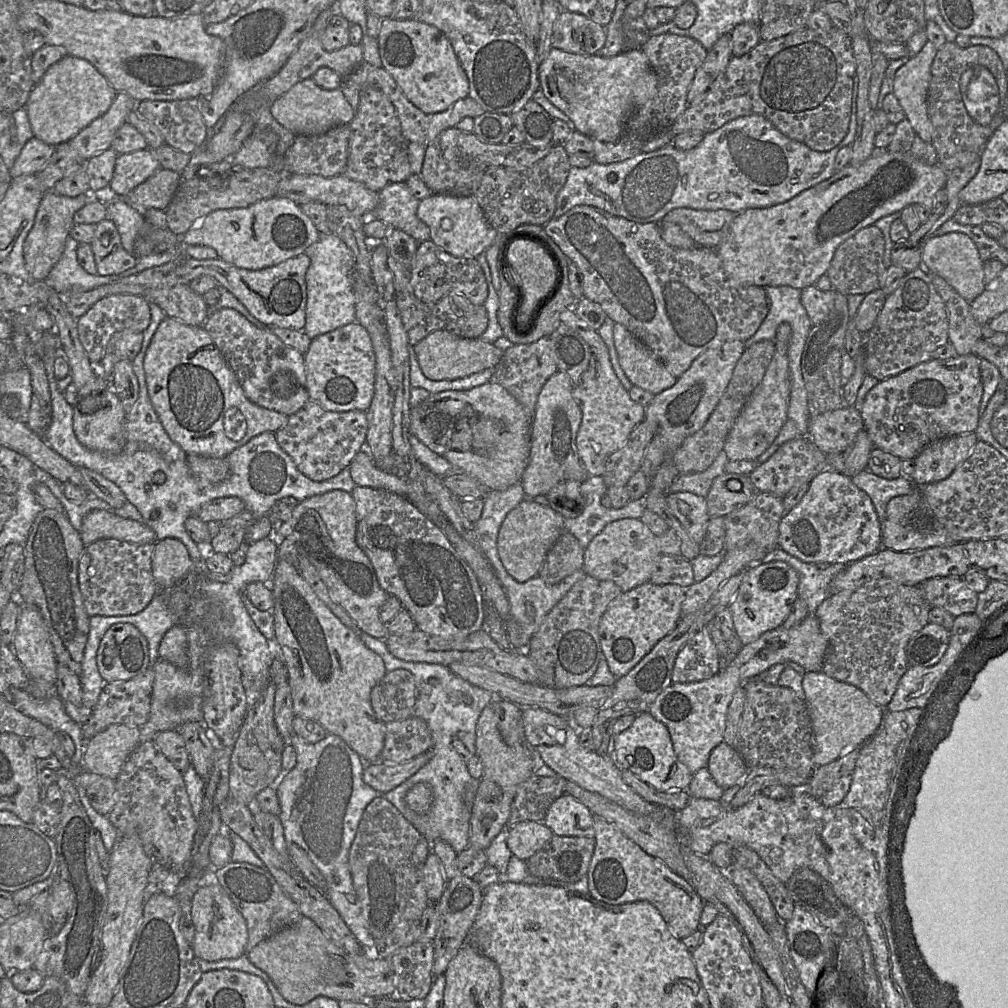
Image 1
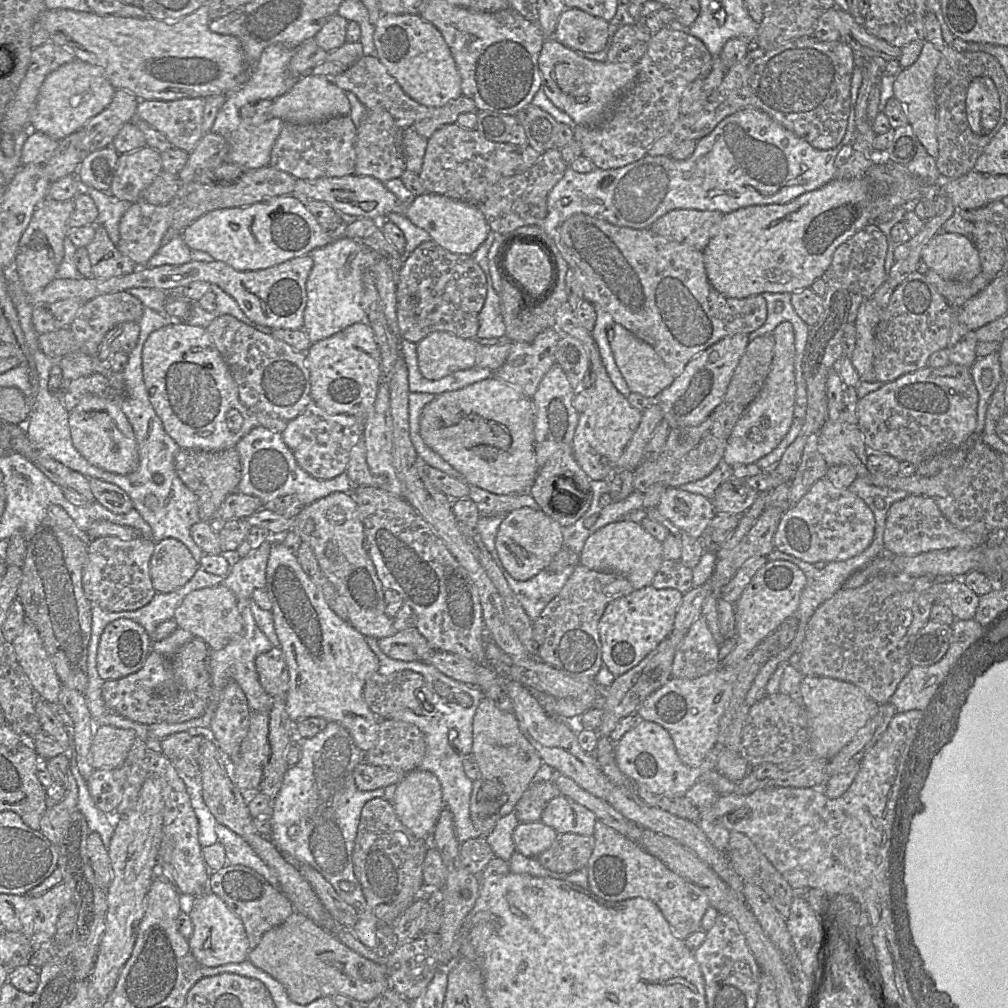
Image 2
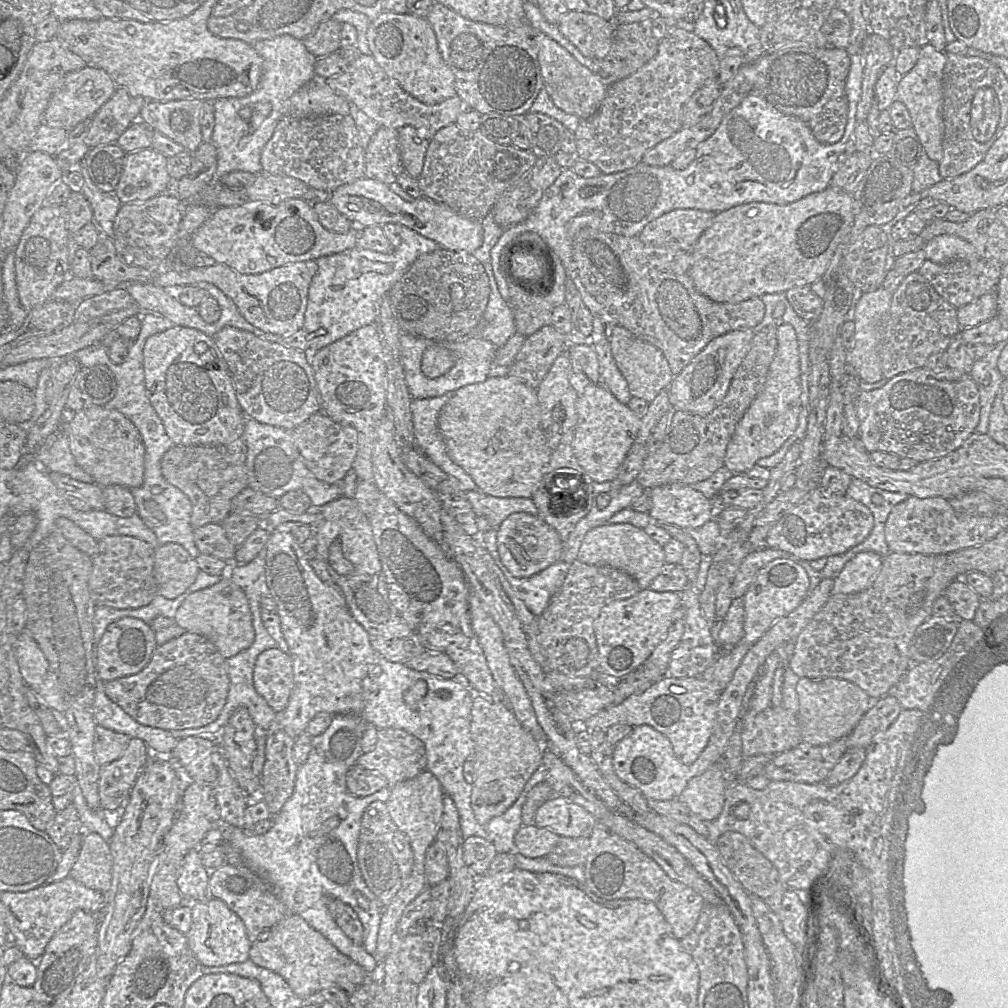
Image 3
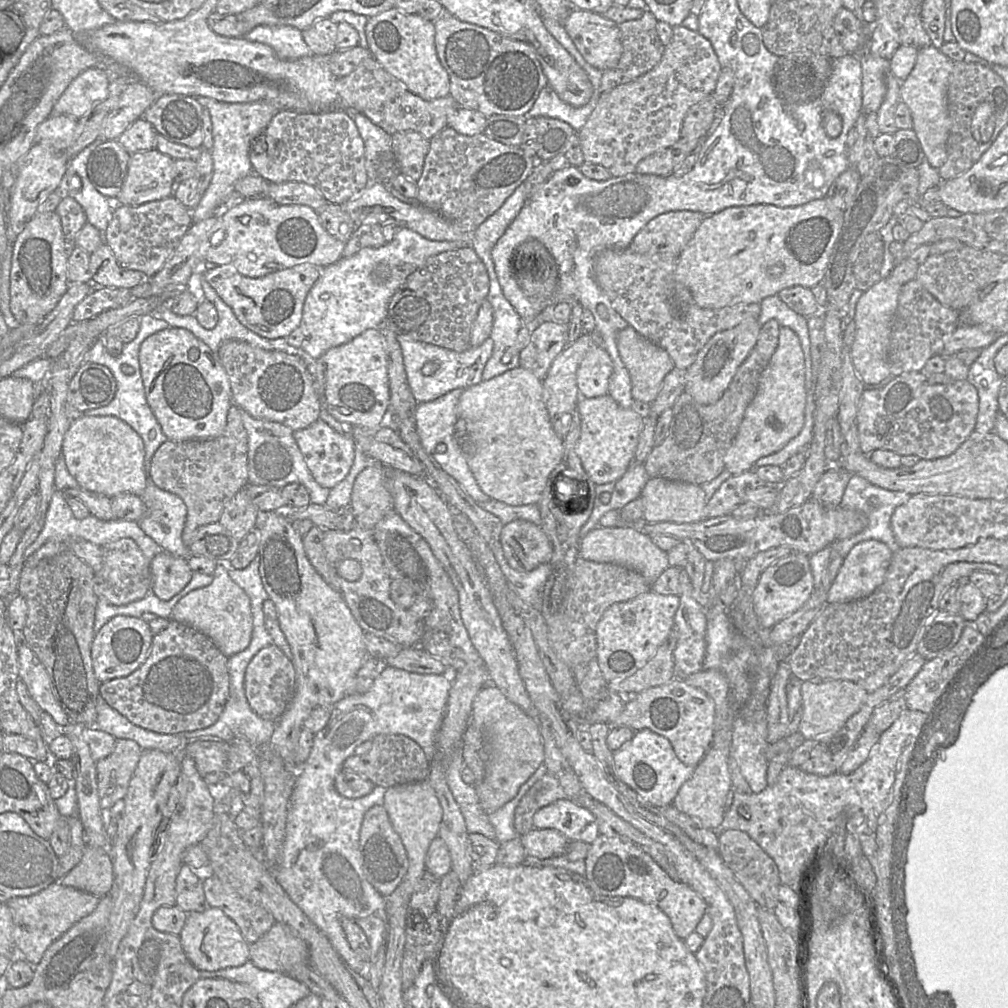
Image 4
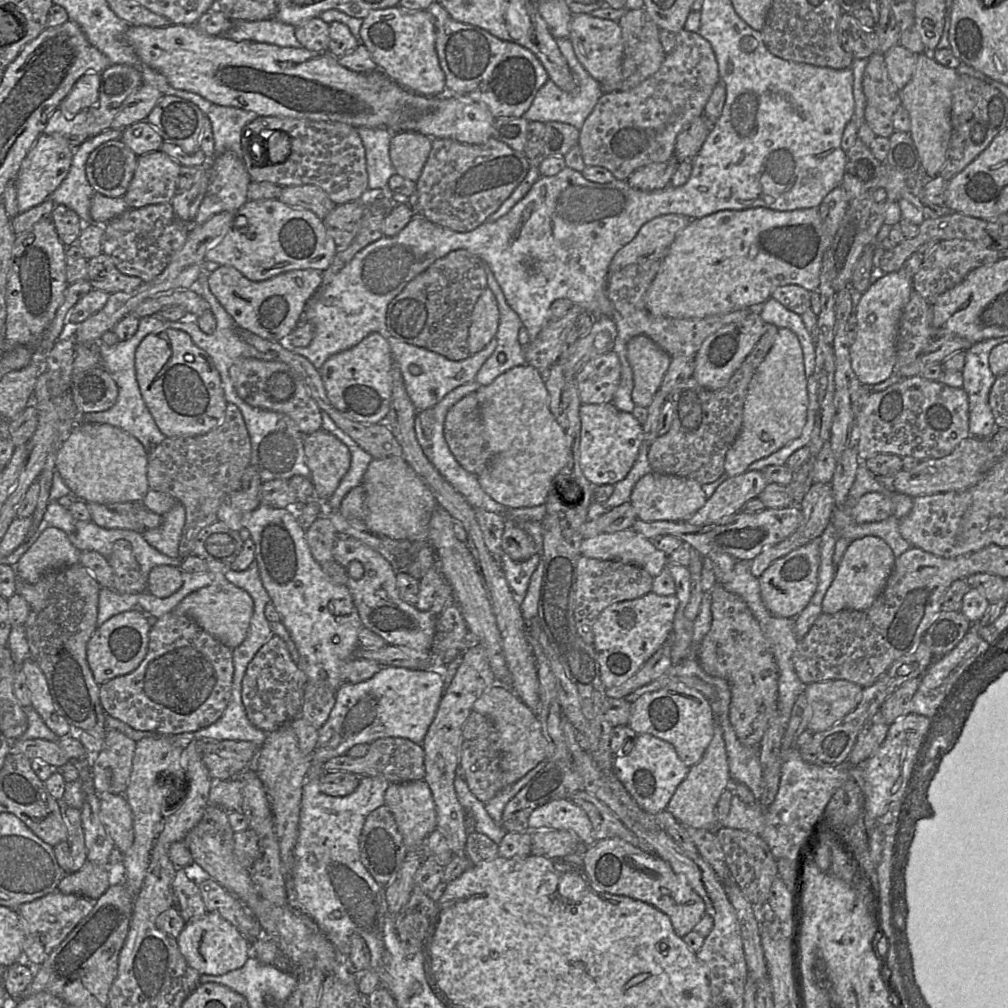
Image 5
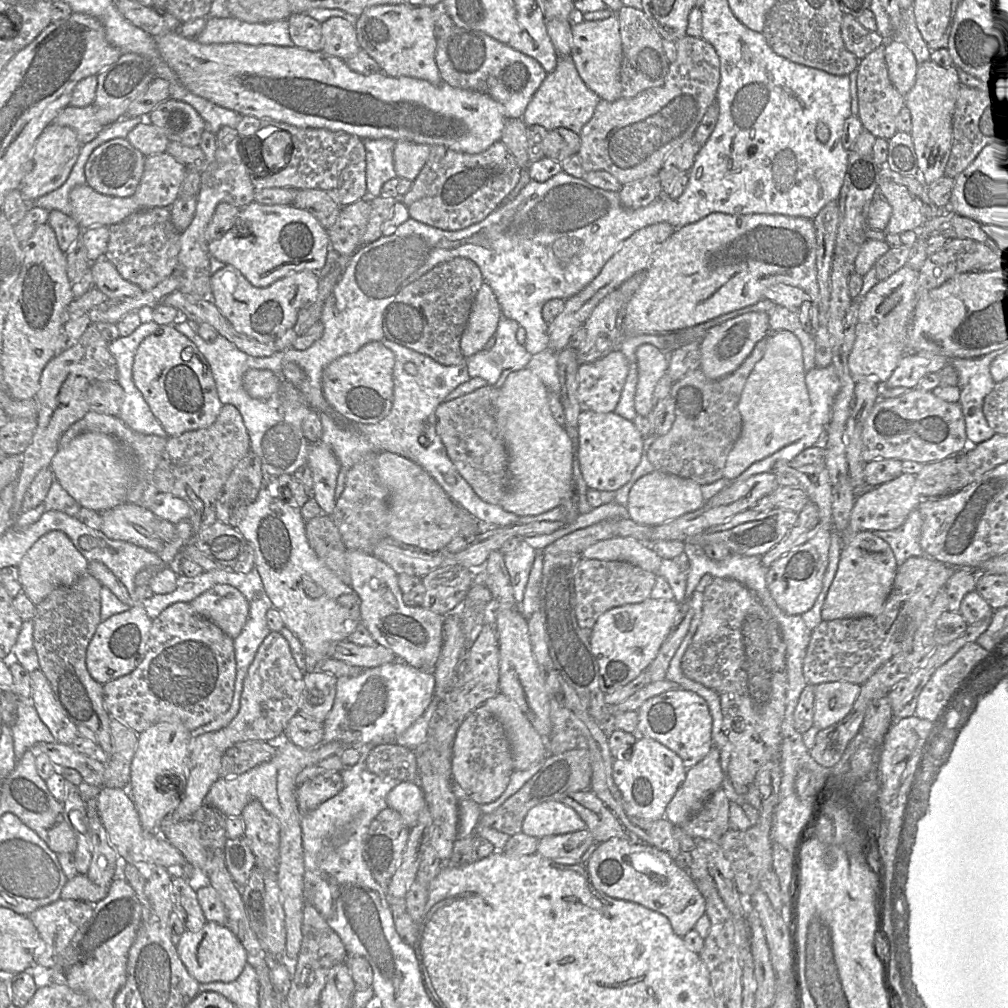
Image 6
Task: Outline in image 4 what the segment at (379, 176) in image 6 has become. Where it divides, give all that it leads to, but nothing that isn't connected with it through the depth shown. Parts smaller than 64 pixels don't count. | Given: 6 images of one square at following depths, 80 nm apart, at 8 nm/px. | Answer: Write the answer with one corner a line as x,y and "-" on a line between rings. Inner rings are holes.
352,111
352,118
364,143
365,169
369,182
377,181
378,158
391,149
391,135
362,113

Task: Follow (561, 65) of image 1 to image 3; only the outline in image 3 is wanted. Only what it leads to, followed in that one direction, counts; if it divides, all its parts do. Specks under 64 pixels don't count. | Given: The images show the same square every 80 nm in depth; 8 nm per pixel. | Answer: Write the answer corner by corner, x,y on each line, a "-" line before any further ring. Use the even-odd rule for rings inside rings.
534,31
534,39
538,45
538,61
544,88
553,103
559,109
576,115
581,120
591,117
604,100
609,85
601,76
580,64
564,47
546,34

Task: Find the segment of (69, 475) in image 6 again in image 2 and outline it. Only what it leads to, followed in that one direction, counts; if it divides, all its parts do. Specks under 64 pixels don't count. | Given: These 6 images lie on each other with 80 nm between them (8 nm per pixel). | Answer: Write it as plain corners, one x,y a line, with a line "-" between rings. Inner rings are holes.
85,395
69,413
72,442
92,465
121,475
134,472
139,464
136,438
128,418
115,400

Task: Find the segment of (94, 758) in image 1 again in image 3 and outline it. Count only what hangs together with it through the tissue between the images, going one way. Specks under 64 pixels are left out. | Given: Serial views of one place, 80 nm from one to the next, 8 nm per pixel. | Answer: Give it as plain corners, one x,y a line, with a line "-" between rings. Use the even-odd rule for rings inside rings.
96,725
93,751
97,764
102,766
119,759
130,738
128,735

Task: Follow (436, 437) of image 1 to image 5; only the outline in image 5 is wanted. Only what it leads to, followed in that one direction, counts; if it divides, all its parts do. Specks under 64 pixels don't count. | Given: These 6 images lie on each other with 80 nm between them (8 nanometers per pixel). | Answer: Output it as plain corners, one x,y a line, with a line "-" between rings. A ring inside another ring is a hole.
528,364
516,366
475,393
490,451
488,465
478,475
482,489
507,508
543,505
553,487
563,496
564,478
557,483
557,476
570,460
570,443
550,411
545,374

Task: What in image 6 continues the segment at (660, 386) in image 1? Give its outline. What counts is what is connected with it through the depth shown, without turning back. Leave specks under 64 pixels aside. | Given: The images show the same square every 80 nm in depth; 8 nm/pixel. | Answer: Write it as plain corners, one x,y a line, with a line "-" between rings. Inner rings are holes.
652,344
637,348
638,382
634,397
637,414
647,417
651,412
655,386
669,367
668,355

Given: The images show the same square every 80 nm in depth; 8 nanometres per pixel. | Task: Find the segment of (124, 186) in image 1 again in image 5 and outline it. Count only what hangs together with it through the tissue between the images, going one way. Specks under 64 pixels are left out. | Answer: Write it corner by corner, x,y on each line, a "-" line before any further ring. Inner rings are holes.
163,151
140,155
123,195
128,208
168,203
177,192
180,164

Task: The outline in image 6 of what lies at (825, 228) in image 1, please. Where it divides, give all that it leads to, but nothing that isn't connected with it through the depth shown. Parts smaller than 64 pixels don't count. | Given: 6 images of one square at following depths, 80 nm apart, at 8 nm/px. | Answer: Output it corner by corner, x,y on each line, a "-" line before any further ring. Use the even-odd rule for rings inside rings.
715,212
695,223
677,228
655,251
645,271
642,284
625,305
622,320
622,339
643,334
677,333
684,329
694,327
723,314
756,304
764,298
764,291
775,284
787,284
802,289
808,295
808,299
810,299
814,305
818,306
820,304
820,293
817,283
816,253
817,243
813,220
802,217
791,217
781,214
729,215

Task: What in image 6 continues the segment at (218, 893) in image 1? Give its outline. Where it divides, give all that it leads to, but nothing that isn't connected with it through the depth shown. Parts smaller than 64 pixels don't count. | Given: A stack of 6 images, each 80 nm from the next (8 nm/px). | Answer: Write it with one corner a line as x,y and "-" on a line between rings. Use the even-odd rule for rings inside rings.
206,921
198,931
185,929
176,948
187,971
199,983
232,982
247,964
247,952
239,939
226,925
213,921

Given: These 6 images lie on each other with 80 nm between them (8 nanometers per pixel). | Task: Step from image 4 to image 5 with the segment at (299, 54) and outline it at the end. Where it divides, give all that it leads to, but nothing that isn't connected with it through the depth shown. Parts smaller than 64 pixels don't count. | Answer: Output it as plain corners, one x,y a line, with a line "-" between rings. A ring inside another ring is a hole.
275,18
260,21
233,20
231,27
222,36
234,41
250,40
279,47
302,47
295,37
295,26
283,23

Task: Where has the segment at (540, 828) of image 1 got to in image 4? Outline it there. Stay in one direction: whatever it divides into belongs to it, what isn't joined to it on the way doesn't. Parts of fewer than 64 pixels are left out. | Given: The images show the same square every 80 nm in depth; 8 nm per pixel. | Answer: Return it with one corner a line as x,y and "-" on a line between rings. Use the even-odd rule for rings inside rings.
533,828
520,836
526,856
539,859
564,855
570,840
560,831
551,828

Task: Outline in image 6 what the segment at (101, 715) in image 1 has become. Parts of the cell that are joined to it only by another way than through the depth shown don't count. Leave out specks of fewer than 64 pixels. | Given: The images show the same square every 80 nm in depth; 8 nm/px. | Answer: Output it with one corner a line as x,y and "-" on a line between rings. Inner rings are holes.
177,602
168,606
155,619
152,620
145,655
137,667
129,674
108,681
102,685
103,702
110,717
114,717
137,733
141,733
150,726
159,722
181,722
188,730
193,731
200,726
213,721
229,709
234,694
235,679
236,659
233,639
225,634
213,622
197,613
192,608
190,603

